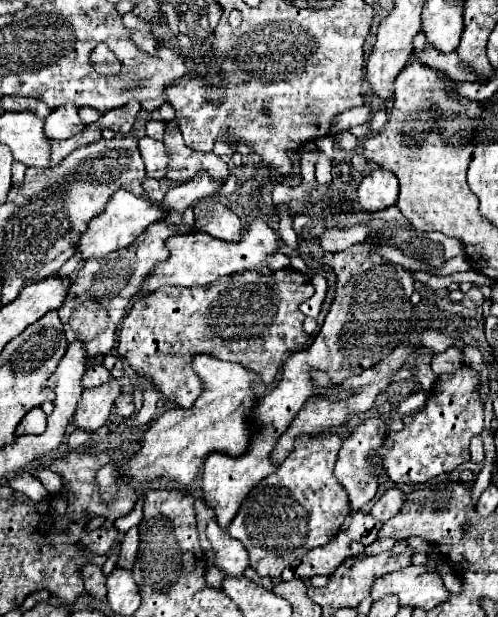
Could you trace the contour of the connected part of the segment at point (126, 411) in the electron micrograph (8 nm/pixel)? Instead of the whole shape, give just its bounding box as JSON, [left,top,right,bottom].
[115,393,135,419]

